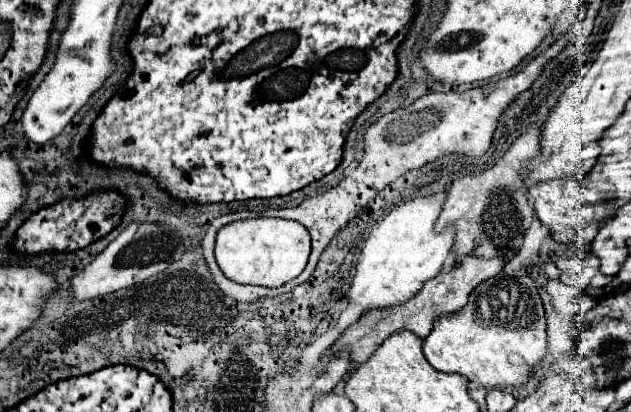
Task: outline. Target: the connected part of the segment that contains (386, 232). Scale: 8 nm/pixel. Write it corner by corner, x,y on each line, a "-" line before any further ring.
444,195
418,197
388,213
382,223
370,233
360,261
356,265
356,275
346,293
348,305
360,305
362,315
374,309
386,309
410,301
422,285
436,277
450,255
454,229
434,233
434,223
442,211

